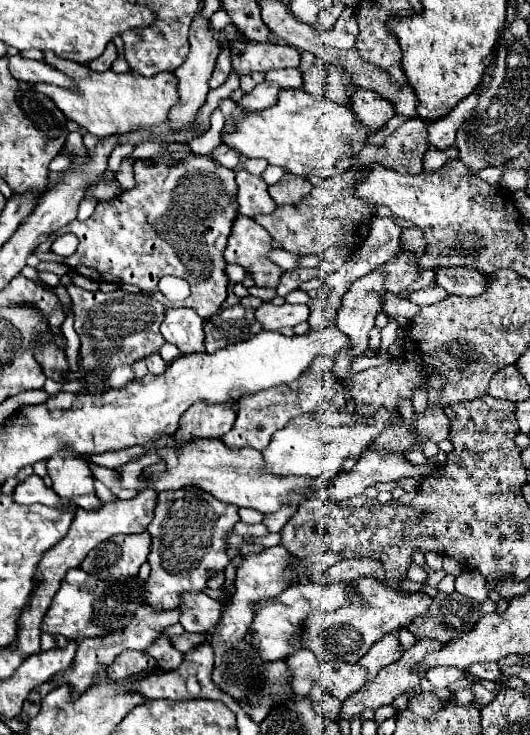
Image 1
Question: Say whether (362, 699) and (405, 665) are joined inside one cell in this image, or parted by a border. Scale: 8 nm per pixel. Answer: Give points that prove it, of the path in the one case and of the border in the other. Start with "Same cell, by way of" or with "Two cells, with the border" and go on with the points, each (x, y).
Same cell, by way of (387, 688)

